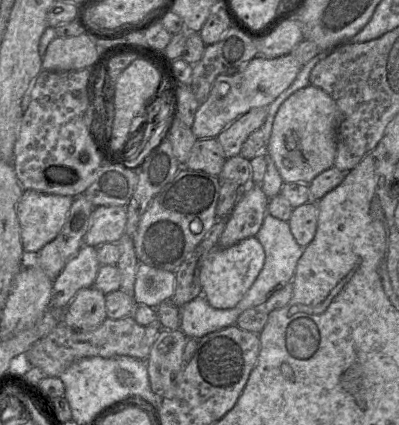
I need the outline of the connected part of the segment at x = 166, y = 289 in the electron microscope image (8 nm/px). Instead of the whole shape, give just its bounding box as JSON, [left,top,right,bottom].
[132,263,175,309]

